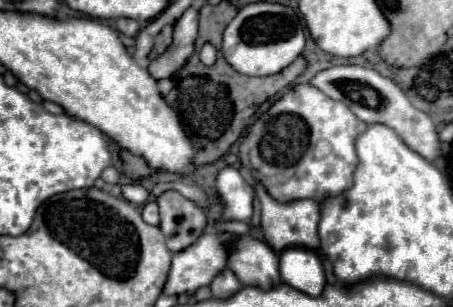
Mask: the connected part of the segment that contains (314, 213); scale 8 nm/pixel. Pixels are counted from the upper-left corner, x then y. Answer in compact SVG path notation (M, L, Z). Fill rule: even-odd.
M255 183L259 207L261 207L261 227L265 233L267 243L281 251L285 247L305 247L305 249L317 249L319 247L319 237L317 237L317 223L319 223L319 205L313 199L295 199L289 203L281 203L273 199L267 189L261 183Z

